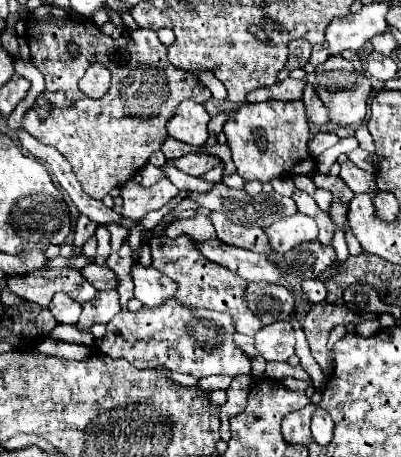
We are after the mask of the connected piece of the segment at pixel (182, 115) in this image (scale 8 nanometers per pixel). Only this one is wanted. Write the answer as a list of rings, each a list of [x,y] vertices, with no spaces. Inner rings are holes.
[[[182,101],[176,109],[176,115],[168,119],[166,131],[178,141],[190,143],[190,145],[204,145],[208,139],[208,125],[210,115],[204,109],[204,105],[198,105],[194,101]]]

